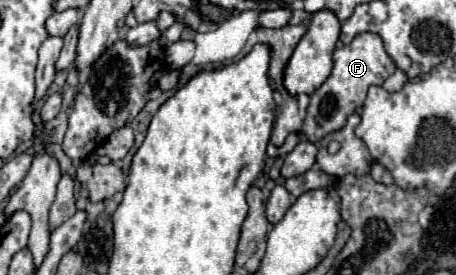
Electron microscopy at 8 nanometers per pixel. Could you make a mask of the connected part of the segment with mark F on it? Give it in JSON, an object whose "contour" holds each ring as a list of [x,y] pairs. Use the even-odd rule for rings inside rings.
{"contour":[[[361,33],[357,35],[349,45],[337,47],[333,53],[333,71],[327,77],[327,81],[311,95],[311,103],[307,107],[307,117],[303,123],[301,133],[317,143],[321,141],[325,135],[339,131],[347,117],[363,105],[367,89],[371,85],[383,85],[383,81],[395,73],[395,63],[393,59],[387,55],[385,47],[383,47],[383,39],[375,33]]]}

